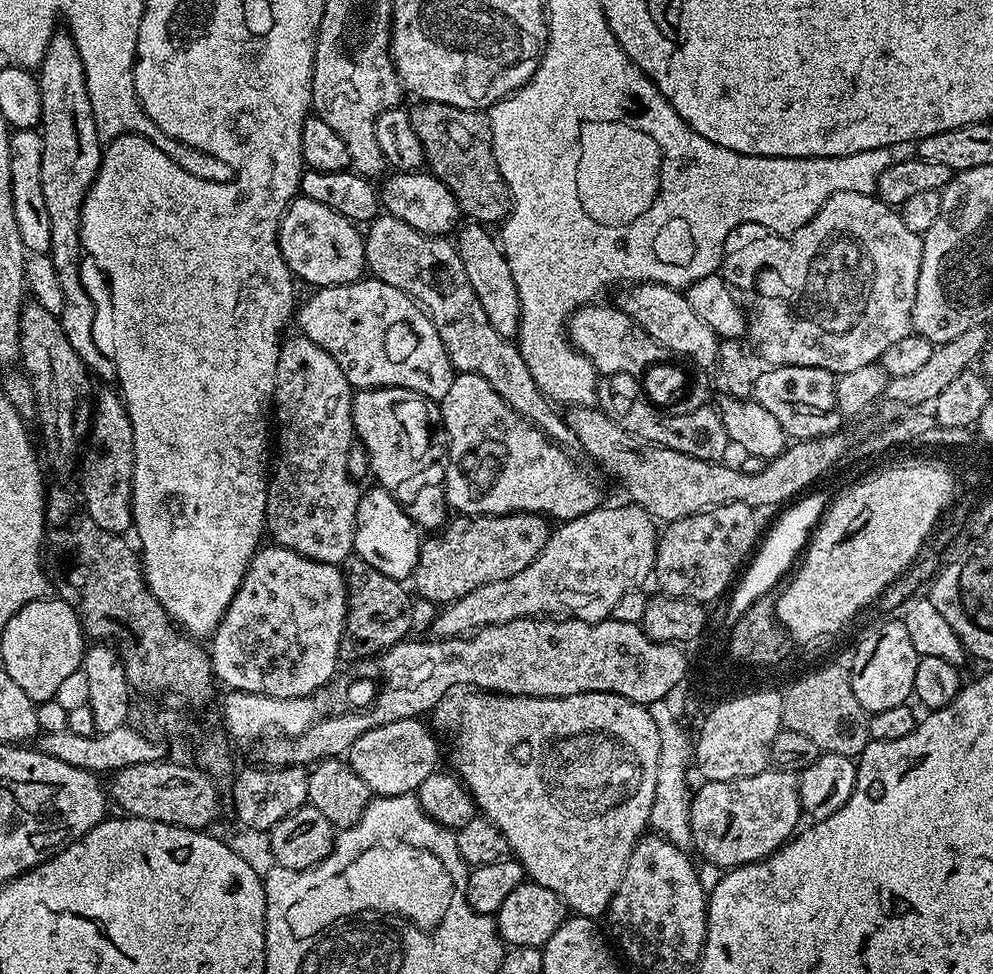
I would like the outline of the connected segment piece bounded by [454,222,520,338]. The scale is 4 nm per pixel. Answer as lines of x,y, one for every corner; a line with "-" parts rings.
468,222
459,229
454,243
462,258
462,266
466,266
466,278
470,278
470,286
474,286
474,294
478,294
478,302
482,302
482,310
486,313
490,326
494,326
498,334
516,338
520,334
518,286
514,286
514,274
510,274
503,247
498,243
497,237
488,232
491,231
485,225

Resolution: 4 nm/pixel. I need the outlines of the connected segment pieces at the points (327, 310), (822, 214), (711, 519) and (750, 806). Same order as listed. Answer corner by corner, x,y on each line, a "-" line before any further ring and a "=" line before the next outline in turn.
361,278
355,280
353,284
339,284
338,286
330,286
329,288
316,288
313,296
305,302
304,305
297,307
294,312
294,324
298,327
299,335
310,338
310,342
314,342
318,346
322,346
322,350
326,350
326,354
330,354
330,358
334,358
334,362
338,362
338,370
342,370
342,374
346,374
346,378
352,383
353,389
363,390
366,388
405,388
406,390
414,390
418,394
428,397
433,402
439,402
446,398
446,394
452,385
454,369
450,358
446,354
446,350
442,346
442,338
438,338
438,330
434,330
434,322
430,322
430,318
425,314
424,309
405,294
402,290
398,290
394,286
390,286
386,282
375,278
=
843,192
834,194
794,234
778,236
775,232
769,232
758,224
739,224
724,243
724,259
722,261
722,275
738,293
743,307
746,309
746,336
752,339
751,347
756,347
755,355
765,360
768,366
814,366
833,374
859,370
862,366
870,366
877,363
880,356
888,347
894,346
901,338
906,338
912,332
912,307
914,306
914,294
918,290
918,270
922,266
922,250
924,241
921,233
910,230
906,222
902,222
899,211
893,205
884,203
875,194
858,194
857,192
=
723,504
671,521
656,541
654,581
660,587
657,589
666,596
701,602
723,597
757,547
756,516
754,509
745,504
=
765,770
753,777
734,778
733,781
707,781
701,785
696,793
691,793
688,805
692,848
706,863
713,864
719,870
741,868
744,864
754,864
771,856
776,849
793,839
797,831
796,823
802,820
800,785
797,773
791,770

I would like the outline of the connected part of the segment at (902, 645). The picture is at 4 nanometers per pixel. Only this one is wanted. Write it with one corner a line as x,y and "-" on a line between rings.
903,619
884,620
866,629
856,644
856,653
850,663
852,689
854,698
858,698
858,706
871,714
907,705
912,696
914,670
918,670
920,657
914,650
914,642
910,642

